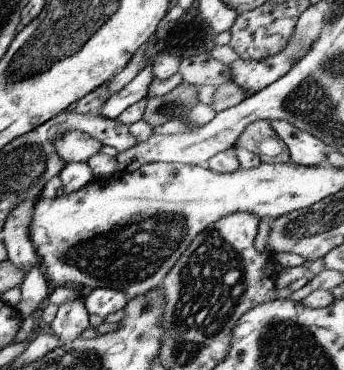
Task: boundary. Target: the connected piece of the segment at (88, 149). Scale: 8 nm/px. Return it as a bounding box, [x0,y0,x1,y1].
[54,131,101,163]

